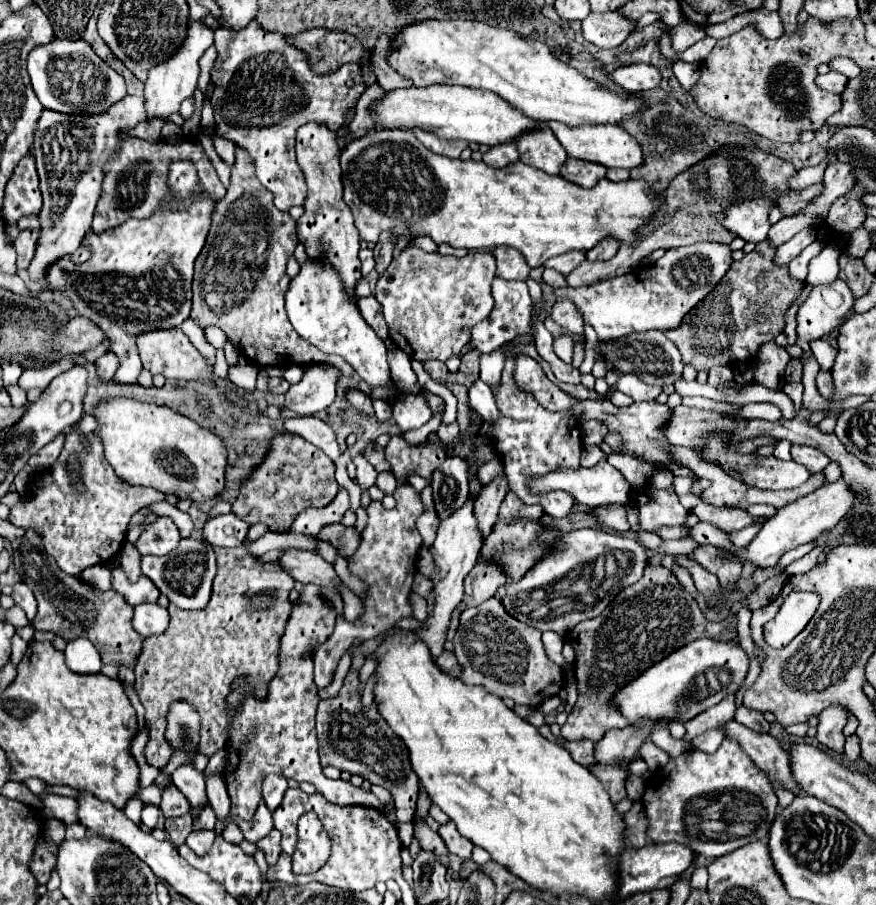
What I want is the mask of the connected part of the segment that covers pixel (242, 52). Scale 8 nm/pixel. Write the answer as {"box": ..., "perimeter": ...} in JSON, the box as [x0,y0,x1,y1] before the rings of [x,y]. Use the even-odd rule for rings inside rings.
{"box":[211,19,367,211],"perimeter":[[[253,19],[247,27],[241,31],[225,31],[229,41],[227,45],[215,47],[217,59],[211,67],[211,81],[215,85],[211,105],[213,105],[213,117],[215,117],[215,129],[213,133],[217,137],[225,137],[245,149],[255,165],[257,179],[275,195],[275,207],[279,211],[289,211],[293,205],[303,205],[307,197],[307,185],[303,179],[303,173],[295,161],[295,133],[303,123],[315,121],[325,123],[329,131],[339,131],[347,123],[347,113],[355,109],[357,99],[367,89],[361,67],[357,63],[343,65],[333,75],[315,75],[311,71],[311,65],[307,63],[305,53],[289,45],[283,35],[279,33],[267,33],[261,29],[261,25]]]}

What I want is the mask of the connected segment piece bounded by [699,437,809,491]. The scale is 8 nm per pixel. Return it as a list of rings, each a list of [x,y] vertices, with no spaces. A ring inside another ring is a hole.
[[[715,437],[709,439],[709,445],[699,451],[699,455],[709,455],[717,459],[717,465],[727,469],[733,467],[743,475],[743,481],[749,487],[757,489],[793,489],[807,481],[809,471],[805,467],[797,467],[795,461],[781,461],[771,457],[755,457],[755,455],[735,455],[727,453],[727,447],[733,445],[727,439]]]

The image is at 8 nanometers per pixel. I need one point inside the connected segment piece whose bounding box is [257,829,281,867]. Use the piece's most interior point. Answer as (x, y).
(270, 844)

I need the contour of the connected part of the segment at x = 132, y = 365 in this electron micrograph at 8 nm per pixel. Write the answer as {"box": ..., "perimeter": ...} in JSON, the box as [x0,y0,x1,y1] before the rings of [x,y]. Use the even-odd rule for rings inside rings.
{"box":[47,161,217,385],"perimeter":[[[175,161],[169,167],[167,187],[171,197],[165,201],[165,207],[159,207],[153,217],[147,219],[127,219],[123,225],[105,231],[101,235],[89,233],[83,243],[91,249],[91,259],[83,265],[75,265],[69,257],[63,257],[53,267],[49,267],[47,283],[53,287],[63,287],[65,295],[73,301],[79,315],[89,317],[97,327],[105,331],[111,339],[111,347],[119,359],[119,369],[113,375],[115,383],[135,385],[141,373],[141,359],[137,355],[135,337],[139,333],[147,333],[153,329],[171,329],[179,327],[191,313],[191,279],[194,275],[194,263],[201,253],[211,227],[211,215],[215,211],[217,201],[209,195],[201,195],[199,175],[193,163]]]}

